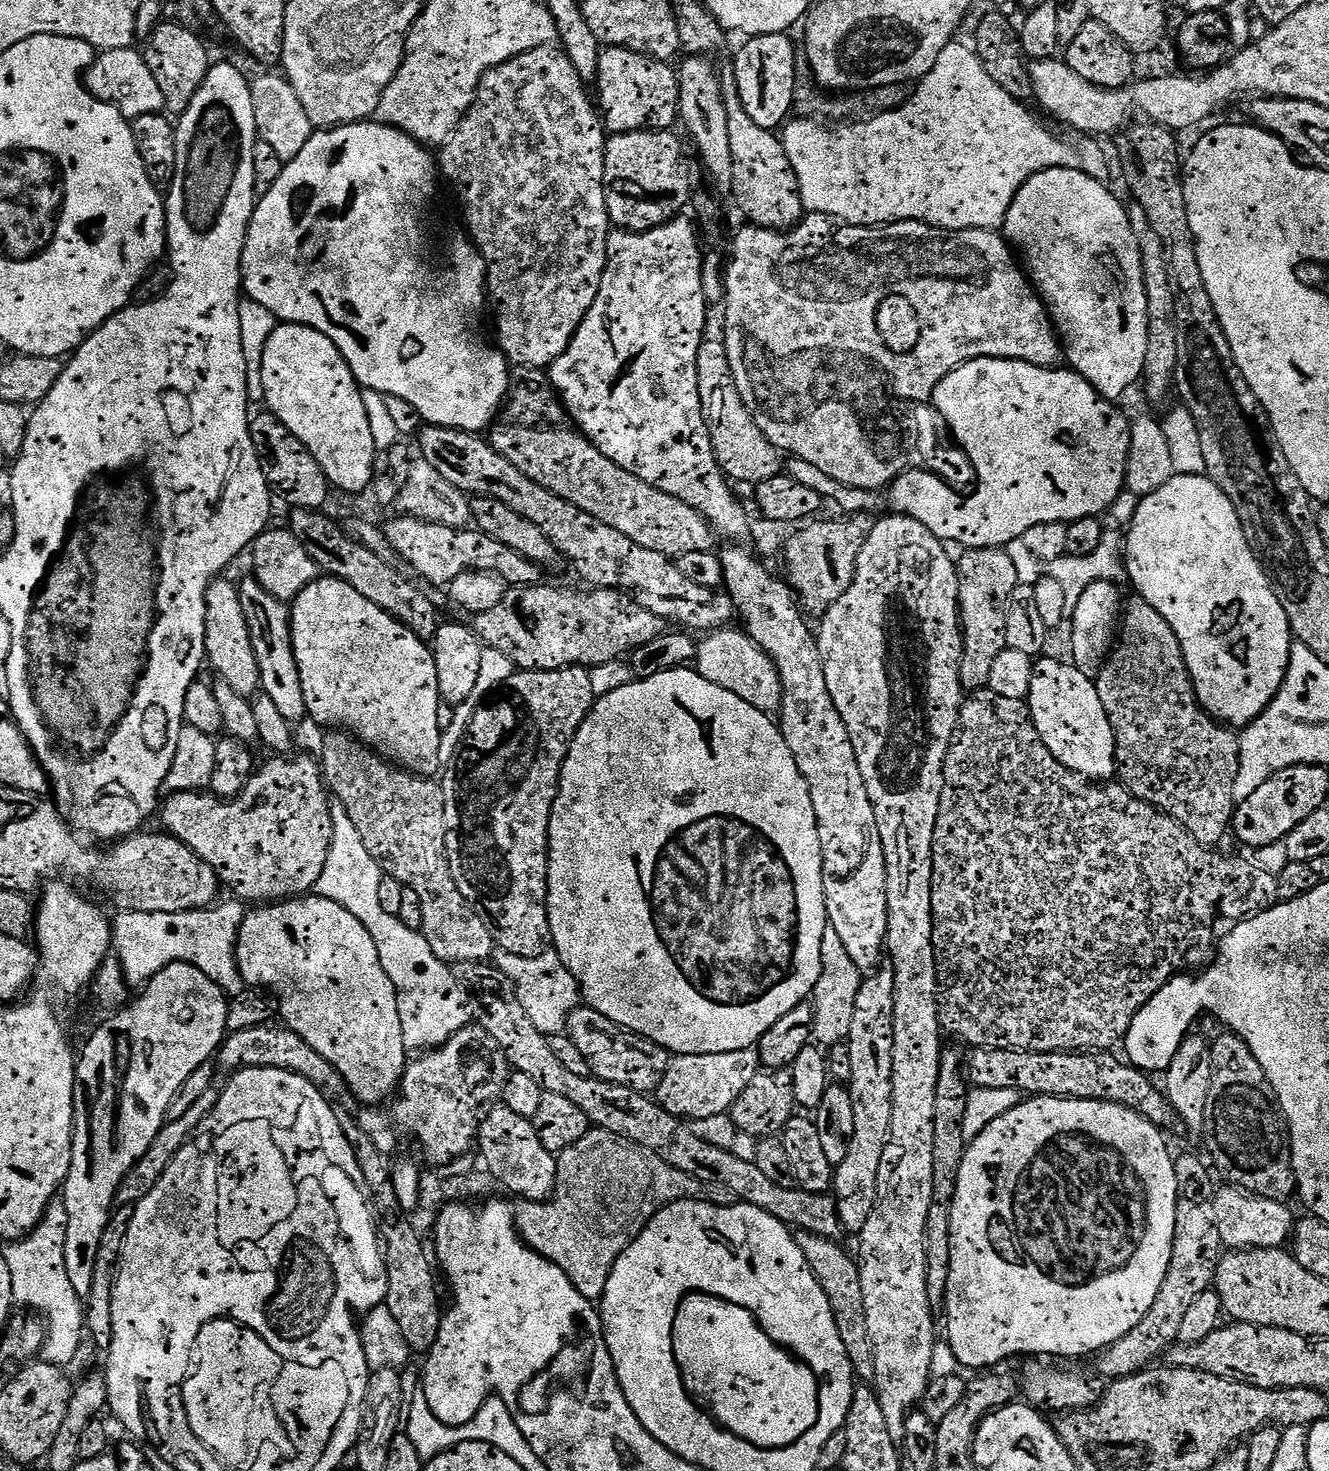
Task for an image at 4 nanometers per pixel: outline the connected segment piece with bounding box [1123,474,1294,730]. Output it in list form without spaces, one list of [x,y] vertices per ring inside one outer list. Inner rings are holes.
[[[1174,474],[1158,490],[1154,490],[1149,496],[1143,497],[1139,501],[1136,513],[1132,516],[1132,521],[1128,524],[1126,539],[1123,541],[1123,555],[1127,565],[1127,579],[1136,587],[1135,595],[1145,599],[1150,606],[1161,614],[1162,618],[1173,628],[1174,634],[1181,646],[1184,661],[1188,667],[1188,673],[1192,679],[1192,685],[1196,691],[1196,698],[1200,702],[1200,707],[1212,717],[1213,720],[1233,729],[1243,730],[1249,724],[1254,723],[1261,714],[1270,706],[1270,702],[1278,694],[1282,682],[1286,678],[1286,670],[1290,662],[1294,637],[1292,627],[1286,618],[1286,610],[1278,602],[1276,592],[1272,589],[1272,581],[1264,573],[1260,563],[1256,560],[1256,555],[1250,550],[1246,542],[1246,534],[1242,530],[1242,522],[1226,494],[1207,475],[1202,476],[1182,476]]]

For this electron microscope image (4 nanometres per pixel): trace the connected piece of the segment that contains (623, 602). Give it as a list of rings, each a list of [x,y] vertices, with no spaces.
[[[546,582],[531,584],[528,587],[509,587],[507,594],[498,602],[498,606],[490,606],[490,610],[475,613],[474,620],[476,620],[476,624],[474,623],[474,631],[480,637],[481,644],[506,654],[506,658],[510,658],[513,666],[520,670],[535,670],[537,668],[556,670],[573,666],[591,669],[598,664],[605,664],[611,660],[627,657],[632,649],[640,648],[646,642],[664,635],[666,631],[665,621],[661,620],[659,616],[655,616],[650,610],[646,610],[641,604],[637,604],[635,599],[629,596],[627,592],[618,592],[614,588],[592,588],[584,591],[588,592],[571,592],[568,588],[551,588]]]

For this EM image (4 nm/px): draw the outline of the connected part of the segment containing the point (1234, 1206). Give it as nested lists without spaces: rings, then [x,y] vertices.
[[[1224,1184],[1220,1188],[1216,1194],[1213,1193],[1212,1204],[1220,1243],[1225,1249],[1279,1248],[1291,1239],[1296,1226],[1296,1218],[1293,1218],[1287,1203],[1262,1198],[1236,1185]]]

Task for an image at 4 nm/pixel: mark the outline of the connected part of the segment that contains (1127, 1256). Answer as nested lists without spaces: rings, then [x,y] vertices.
[[[1033,1096],[1025,1099],[1014,1110],[1002,1114],[1002,1118],[994,1118],[994,1122],[990,1122],[990,1126],[986,1126],[986,1130],[982,1130],[982,1134],[978,1134],[978,1138],[974,1138],[974,1142],[967,1145],[962,1166],[958,1170],[956,1196],[950,1205],[950,1270],[948,1271],[948,1289],[942,1305],[943,1311],[948,1311],[948,1344],[952,1347],[958,1363],[965,1364],[968,1368],[980,1368],[976,1370],[992,1370],[995,1369],[992,1368],[995,1364],[1000,1364],[1011,1356],[1057,1358],[1056,1356],[1088,1356],[1091,1352],[1099,1354],[1126,1334],[1130,1334],[1130,1330],[1134,1330],[1134,1326],[1138,1326],[1138,1322],[1146,1318],[1150,1306],[1154,1306],[1158,1298],[1158,1290],[1162,1282],[1166,1282],[1166,1270],[1170,1266],[1172,1243],[1176,1233],[1176,1207],[1180,1204],[1182,1191],[1182,1181],[1176,1175],[1174,1152],[1168,1149],[1164,1136],[1165,1133],[1156,1125],[1151,1124],[1141,1112],[1137,1112],[1135,1108],[1128,1108],[1125,1104],[1115,1104],[1109,1100],[1069,1100],[1066,1096]]]

